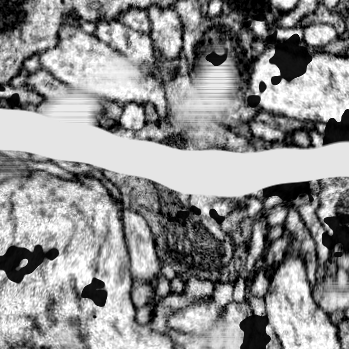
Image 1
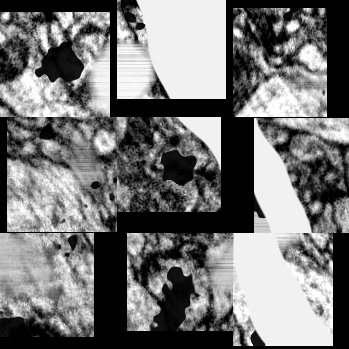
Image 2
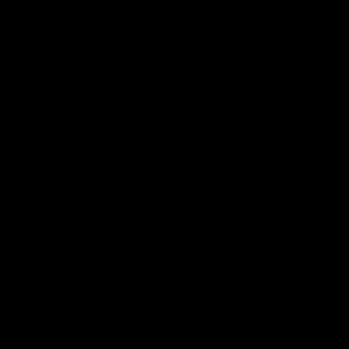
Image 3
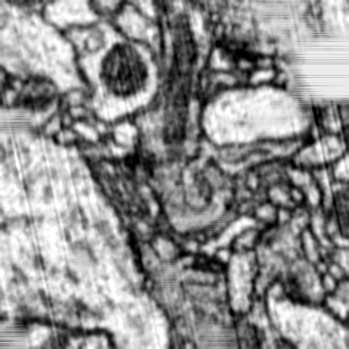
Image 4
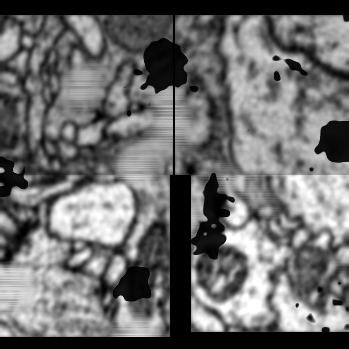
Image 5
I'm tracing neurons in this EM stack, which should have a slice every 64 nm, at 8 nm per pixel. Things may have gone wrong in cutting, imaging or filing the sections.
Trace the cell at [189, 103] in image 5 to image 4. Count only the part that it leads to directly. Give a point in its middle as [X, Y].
[167, 251]

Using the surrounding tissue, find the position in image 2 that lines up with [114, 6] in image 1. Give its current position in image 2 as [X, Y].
[79, 37]

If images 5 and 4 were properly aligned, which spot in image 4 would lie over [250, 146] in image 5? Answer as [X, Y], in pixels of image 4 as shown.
[106, 234]

